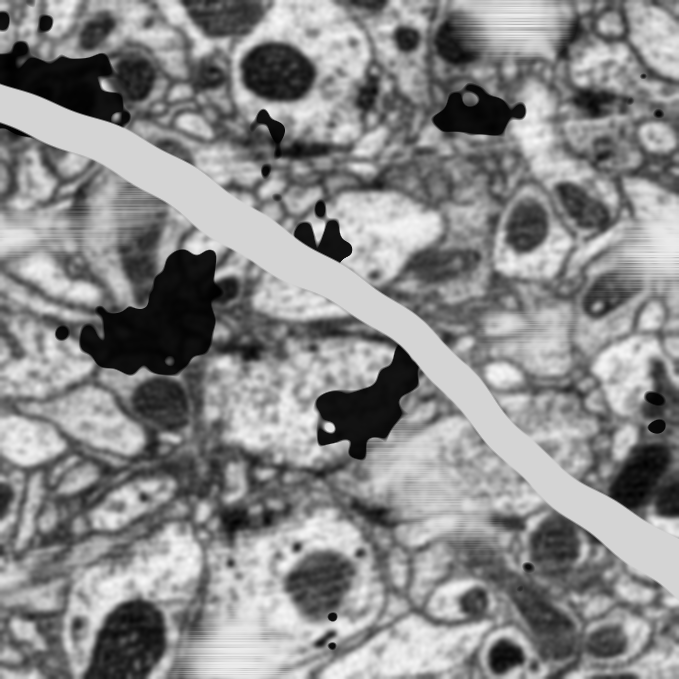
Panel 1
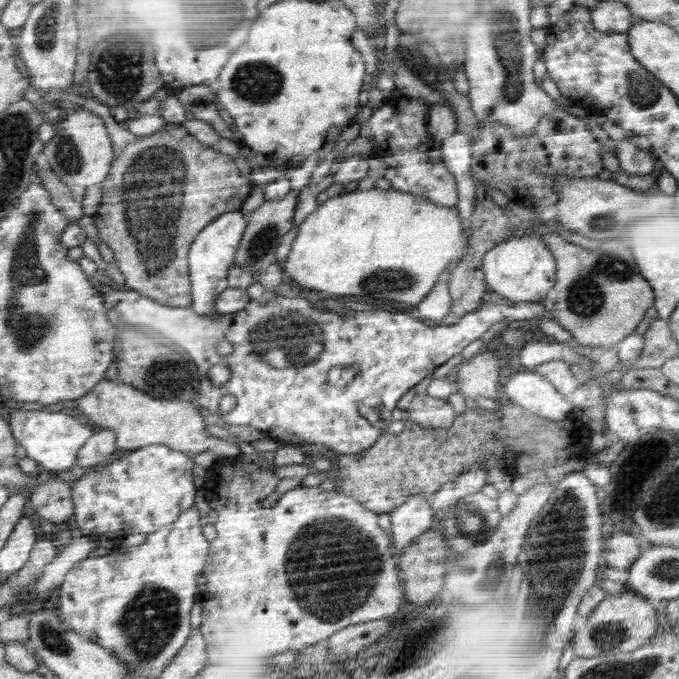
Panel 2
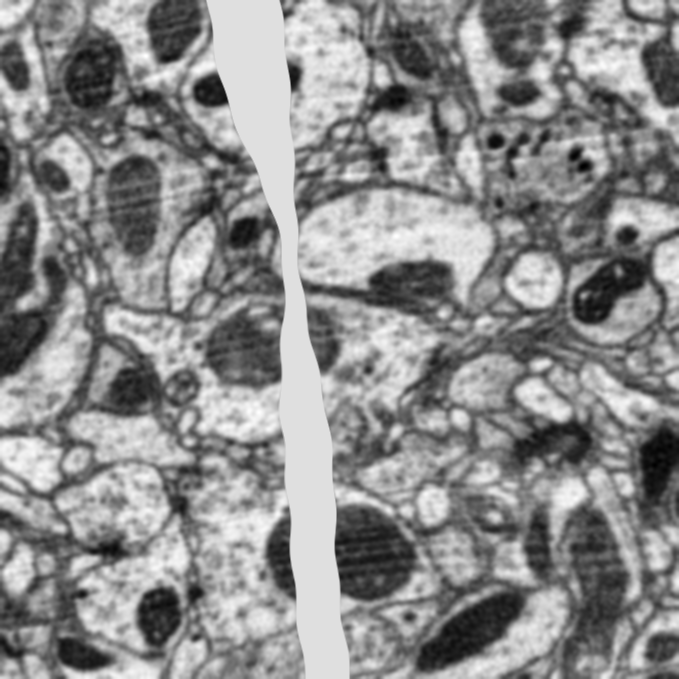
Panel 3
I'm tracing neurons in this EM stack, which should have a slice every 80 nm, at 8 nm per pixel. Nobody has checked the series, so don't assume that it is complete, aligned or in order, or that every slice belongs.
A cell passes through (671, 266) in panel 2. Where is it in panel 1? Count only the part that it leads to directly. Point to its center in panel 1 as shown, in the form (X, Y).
(660, 212)

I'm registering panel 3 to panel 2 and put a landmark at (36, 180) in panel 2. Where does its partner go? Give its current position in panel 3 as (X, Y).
(22, 191)

